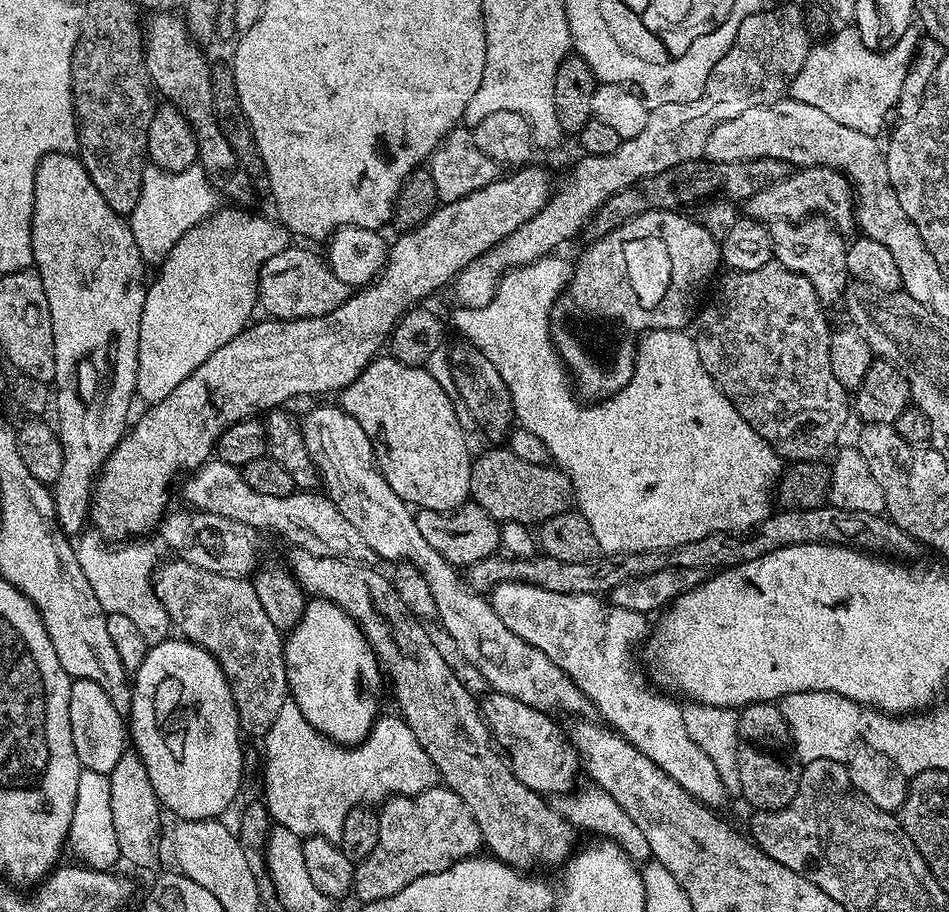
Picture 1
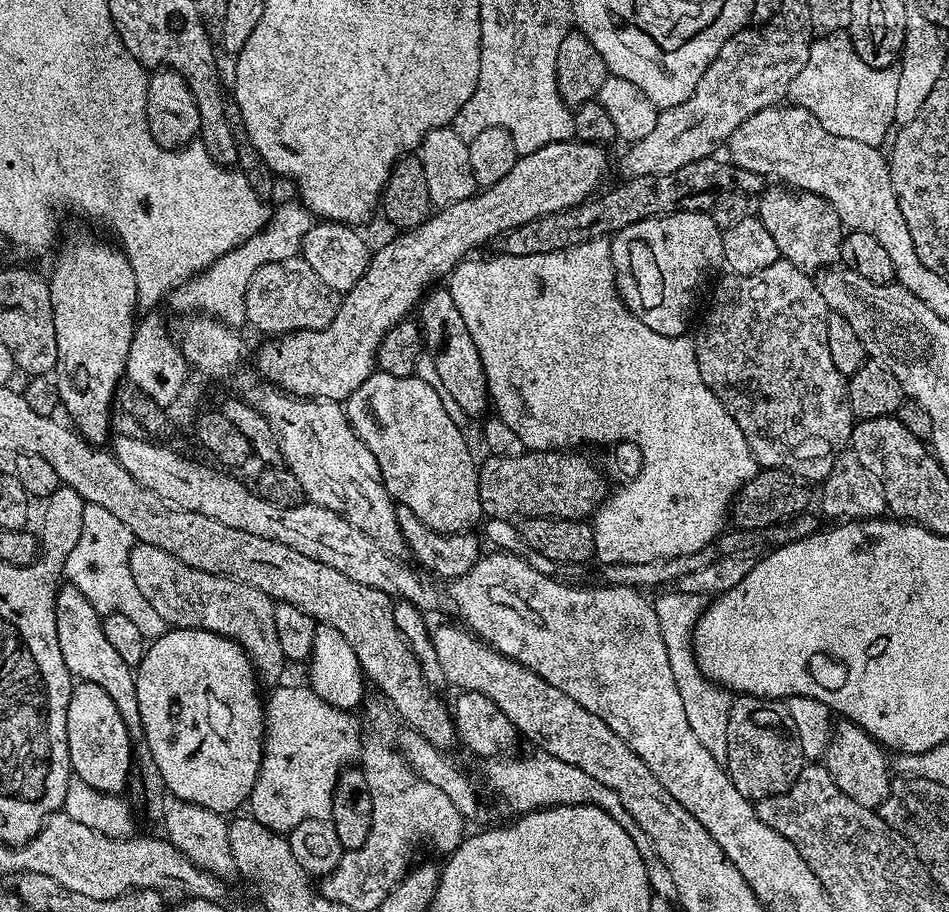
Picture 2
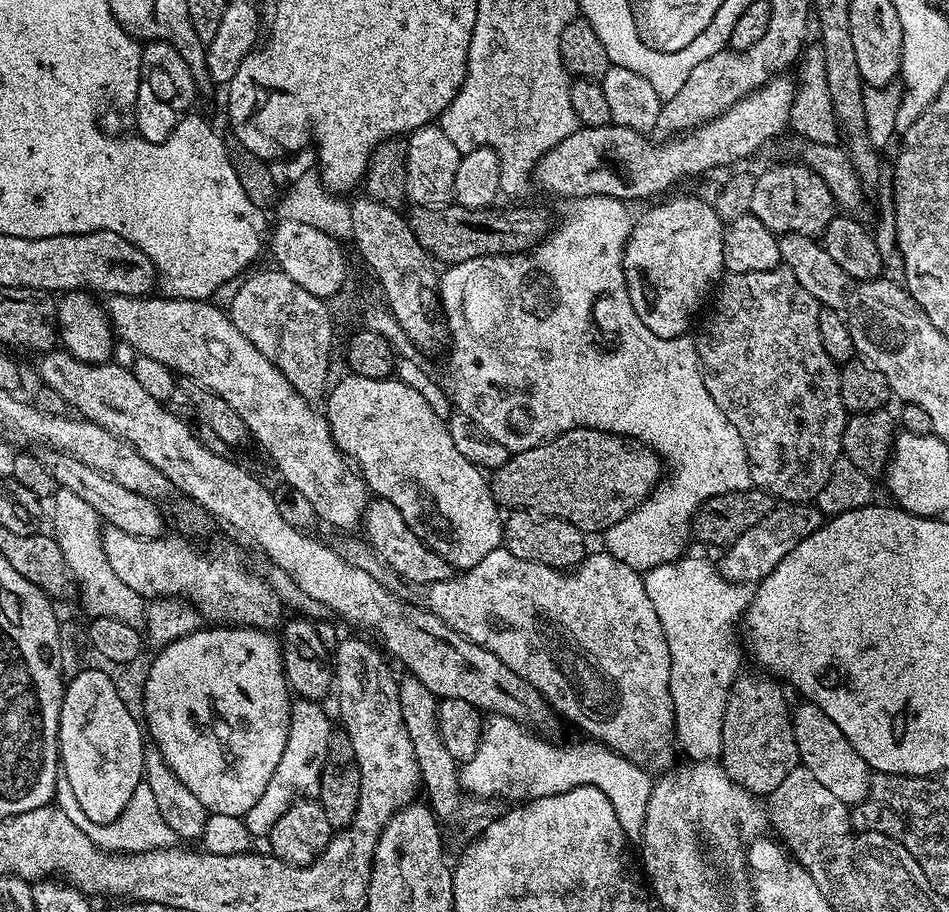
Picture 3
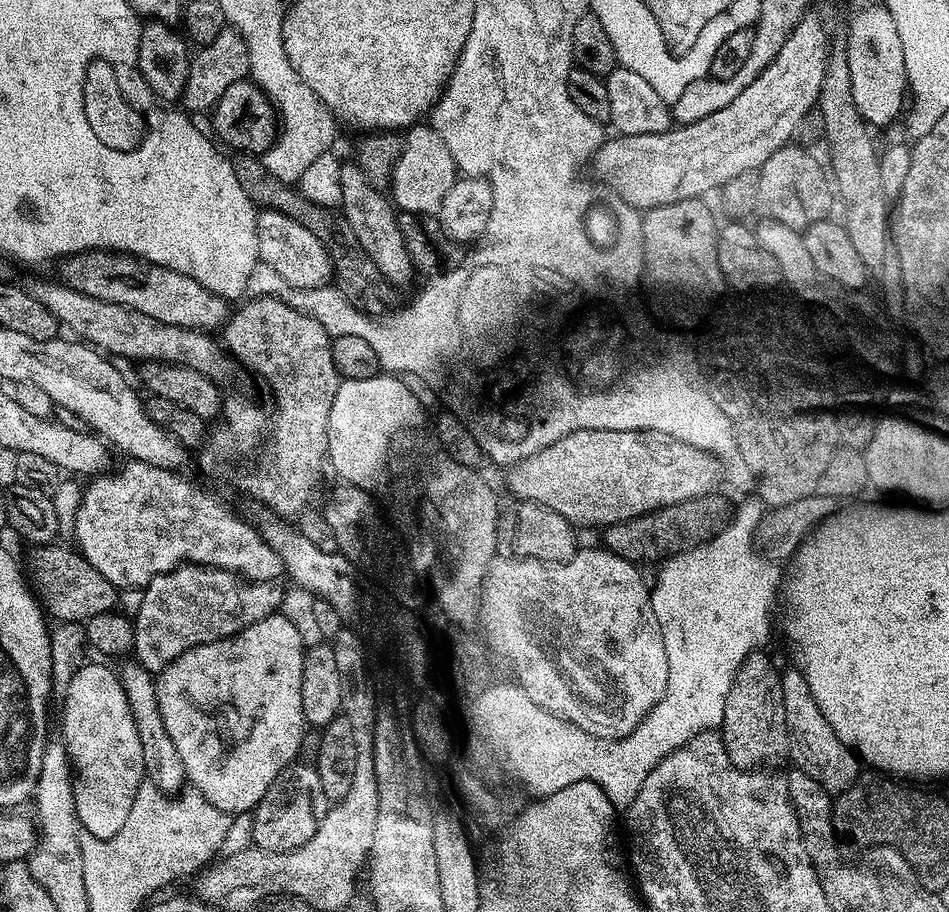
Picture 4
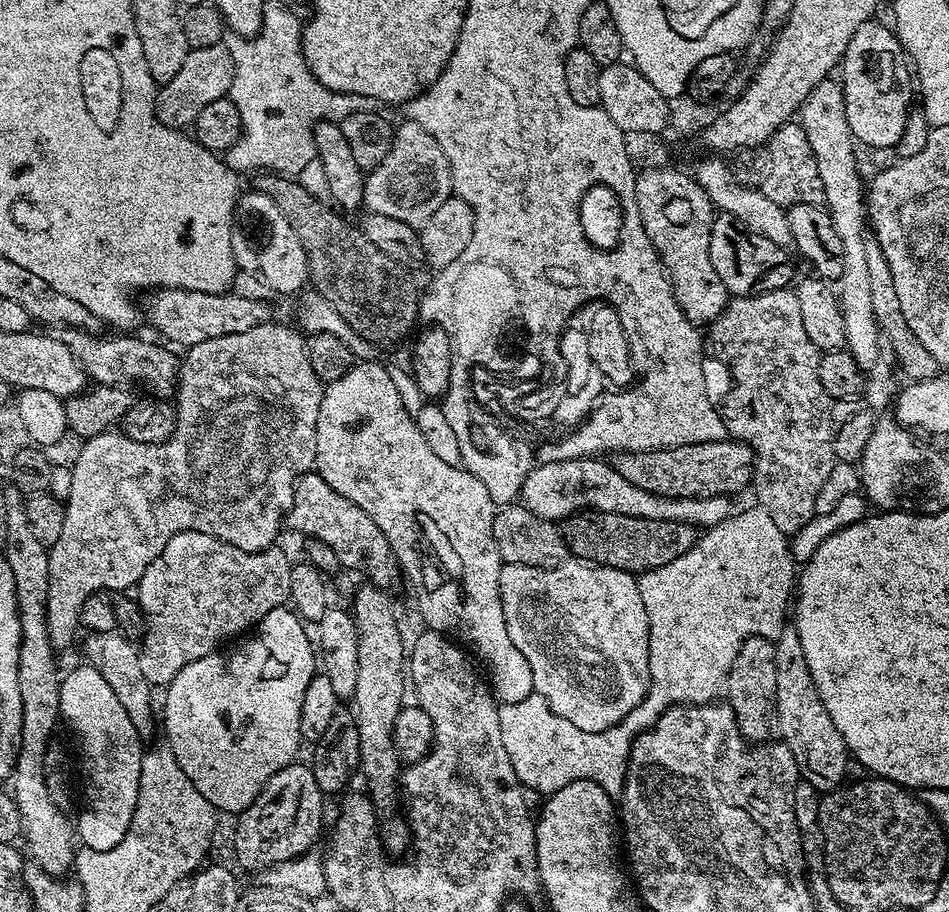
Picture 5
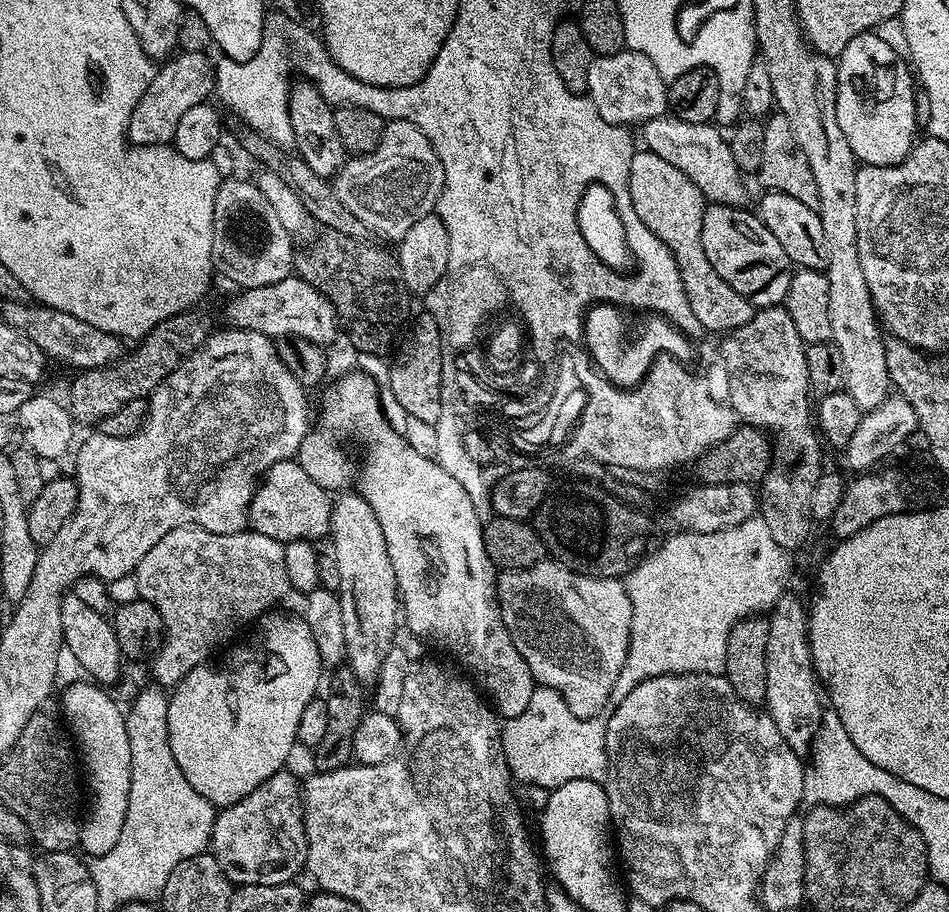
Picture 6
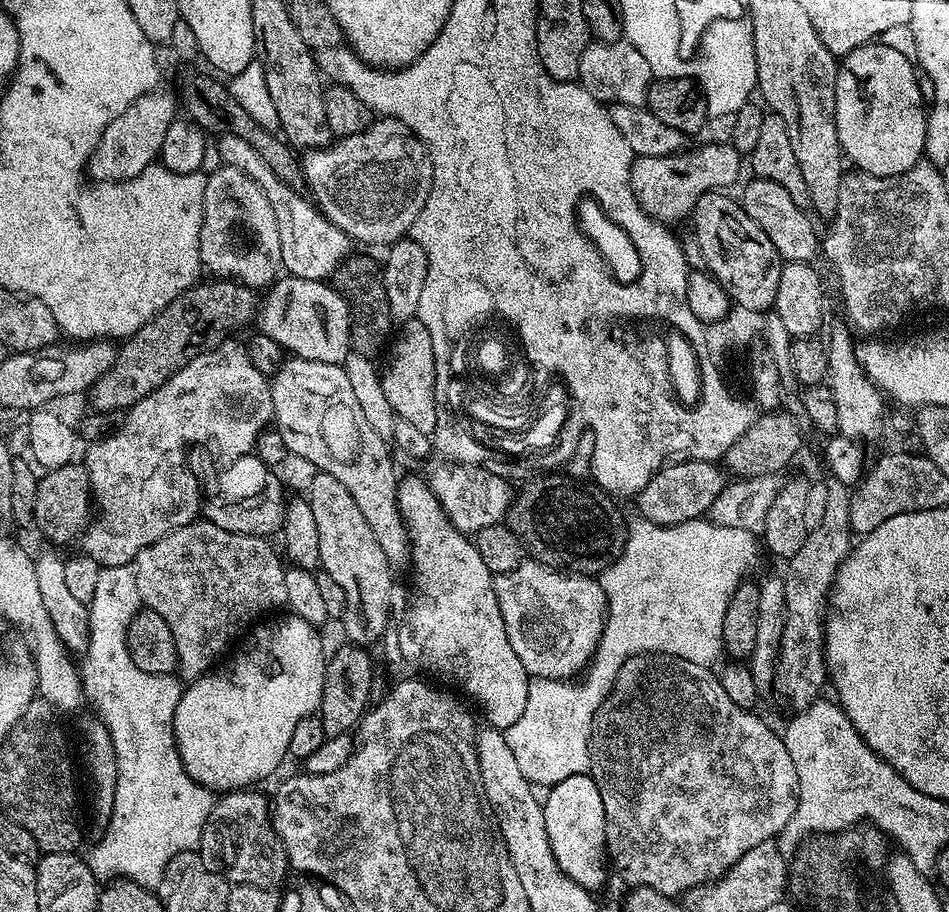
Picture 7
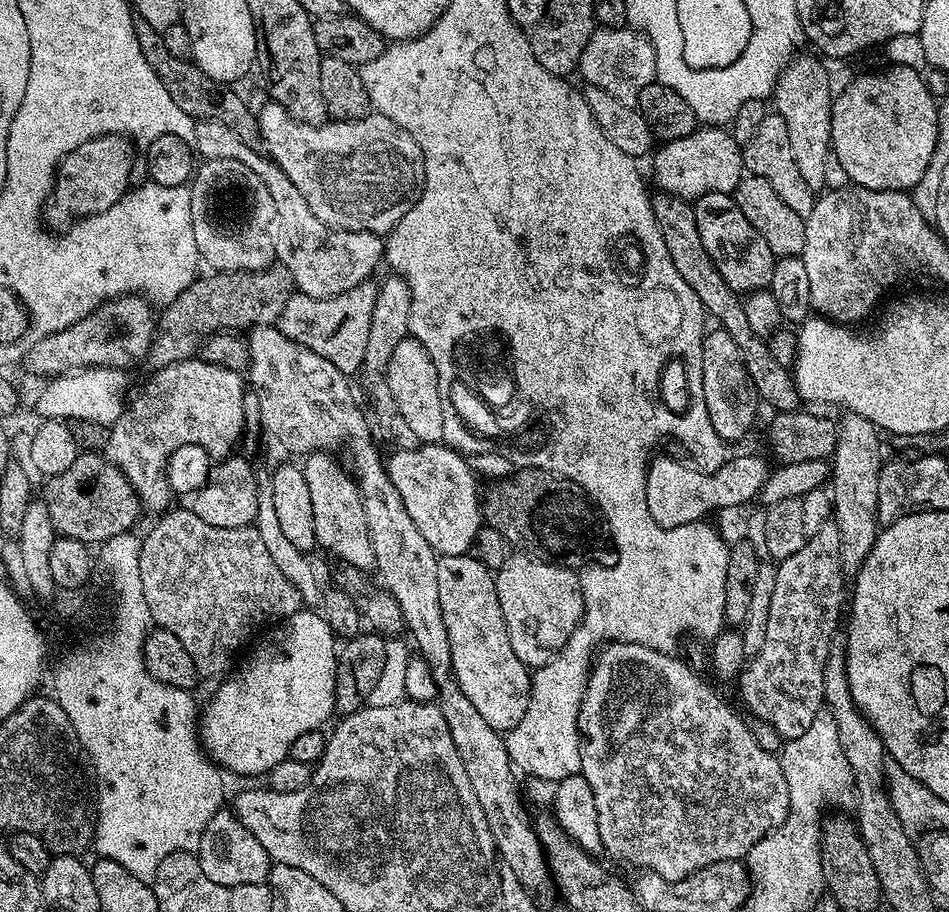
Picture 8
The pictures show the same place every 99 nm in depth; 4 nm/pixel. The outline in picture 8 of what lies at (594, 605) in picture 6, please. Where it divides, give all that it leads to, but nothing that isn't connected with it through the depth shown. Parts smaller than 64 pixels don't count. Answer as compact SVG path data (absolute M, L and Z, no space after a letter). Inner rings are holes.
M514 554L494 576L498 606L502 606L502 618L506 622L506 634L510 634L510 646L514 646L514 654L518 654L521 662L532 670L553 663L558 654L563 653L565 642L584 617L584 599L579 575L564 567L568 566L560 562L538 560L527 554Z

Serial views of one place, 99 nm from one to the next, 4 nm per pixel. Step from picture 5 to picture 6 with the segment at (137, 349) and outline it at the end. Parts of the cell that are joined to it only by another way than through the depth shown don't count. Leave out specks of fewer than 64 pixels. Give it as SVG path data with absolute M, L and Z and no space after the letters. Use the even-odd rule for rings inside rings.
M23 299L9 300L3 306L3 323L8 324L14 330L18 330L26 338L30 338L45 354L45 357L61 360L69 364L72 370L86 368L106 368L115 364L125 355L126 348L121 337L98 330L90 326L90 322L82 322L82 318L74 318L74 314L66 314L57 308L49 308L48 305L39 302L24 304Z

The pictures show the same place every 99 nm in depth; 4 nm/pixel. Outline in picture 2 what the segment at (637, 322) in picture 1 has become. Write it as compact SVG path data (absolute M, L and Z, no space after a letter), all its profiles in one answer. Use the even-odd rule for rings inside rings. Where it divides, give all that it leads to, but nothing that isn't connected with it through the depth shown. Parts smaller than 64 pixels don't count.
M693 210L691 212L675 212L669 216L655 216L649 220L642 222L634 222L630 226L626 226L622 231L615 233L611 237L612 245L612 265L614 266L614 274L616 275L616 288L620 292L620 299L631 312L636 316L637 320L646 322L648 328L657 330L680 330L684 323L688 320L688 311L692 308L692 303L696 300L696 291L703 286L708 280L708 275L724 264L724 234L719 226L714 222L714 218L707 211L699 212Z

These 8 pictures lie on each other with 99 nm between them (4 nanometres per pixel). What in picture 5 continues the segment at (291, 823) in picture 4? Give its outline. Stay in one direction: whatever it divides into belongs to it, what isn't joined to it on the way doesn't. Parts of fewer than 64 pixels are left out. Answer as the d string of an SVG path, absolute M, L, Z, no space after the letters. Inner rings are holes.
M293 762L287 764L258 794L258 798L244 812L239 813L236 833L232 836L232 852L236 860L244 868L259 869L261 866L277 864L302 856L313 847L312 844L320 836L320 823L324 820L325 793L321 792L318 782L314 782L314 774L307 763Z

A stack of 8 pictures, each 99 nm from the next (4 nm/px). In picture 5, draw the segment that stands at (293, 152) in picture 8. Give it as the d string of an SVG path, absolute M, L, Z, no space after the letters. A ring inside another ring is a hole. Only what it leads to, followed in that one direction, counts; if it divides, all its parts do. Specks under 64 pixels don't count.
M405 119L403 123L395 125L390 154L386 154L380 165L365 175L363 207L368 212L386 214L386 218L398 218L398 222L406 222L411 228L418 230L426 222L426 218L430 218L430 214L434 214L434 210L438 210L438 206L442 206L442 202L453 195L452 175L450 162L446 154L442 154L442 146L438 146L436 139L426 134L426 130L418 126L418 122Z

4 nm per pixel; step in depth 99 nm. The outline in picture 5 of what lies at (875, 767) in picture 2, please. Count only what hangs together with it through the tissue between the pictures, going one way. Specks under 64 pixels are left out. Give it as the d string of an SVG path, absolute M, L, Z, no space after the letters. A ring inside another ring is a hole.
M784 627L774 643L774 674L778 674L776 709L779 739L794 754L801 777L814 785L817 792L830 792L845 783L844 775L850 765L848 747L844 745L842 734L838 734L834 722L830 722L826 706L822 706L822 698L814 686L814 678L806 662L806 653L802 650L802 638L798 638L795 627Z

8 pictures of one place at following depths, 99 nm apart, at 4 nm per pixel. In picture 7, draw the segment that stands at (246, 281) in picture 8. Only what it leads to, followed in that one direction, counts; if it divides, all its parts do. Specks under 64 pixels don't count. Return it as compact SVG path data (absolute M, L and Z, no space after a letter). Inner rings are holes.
M212 278L209 284L195 283L123 341L124 348L122 344L117 351L114 366L110 366L90 389L91 407L98 412L120 412L158 390L158 386L198 358L198 354L214 350L236 334L232 332L246 327L251 320L253 323L258 316L256 296L247 284L231 278Z

